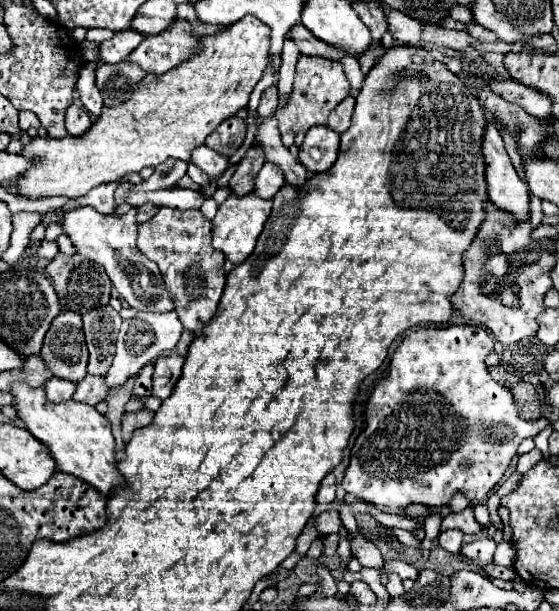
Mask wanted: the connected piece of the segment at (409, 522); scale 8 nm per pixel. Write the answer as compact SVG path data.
M370 504L369 513L373 517L376 517L376 519L385 527L396 527L410 532L416 529L423 529L423 525L412 518L383 512Z

